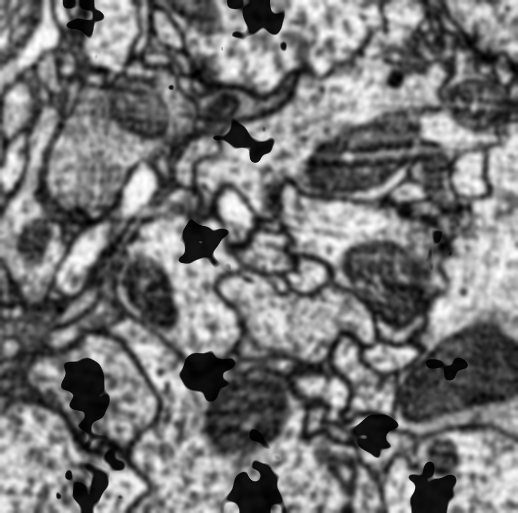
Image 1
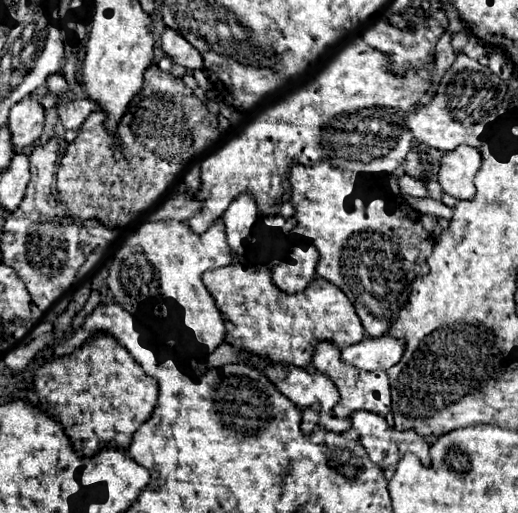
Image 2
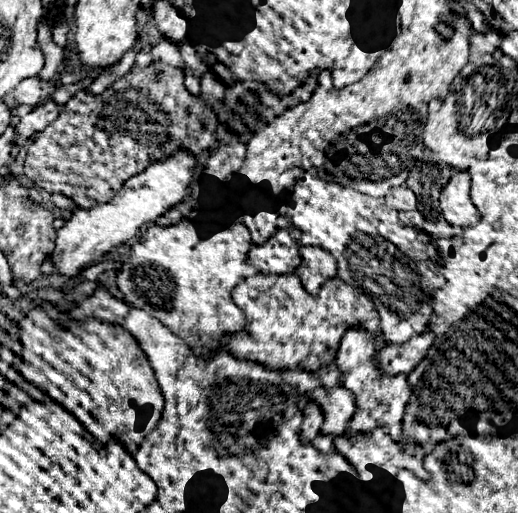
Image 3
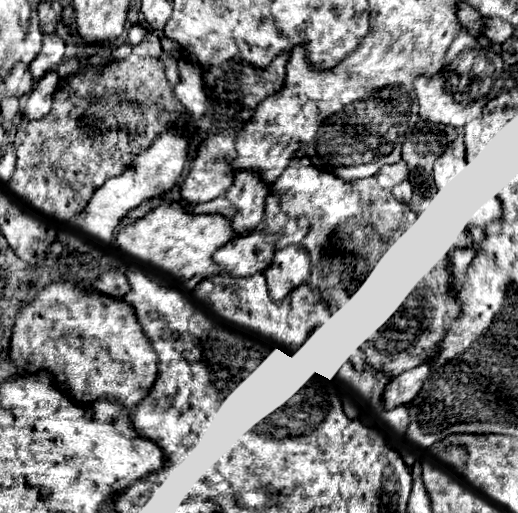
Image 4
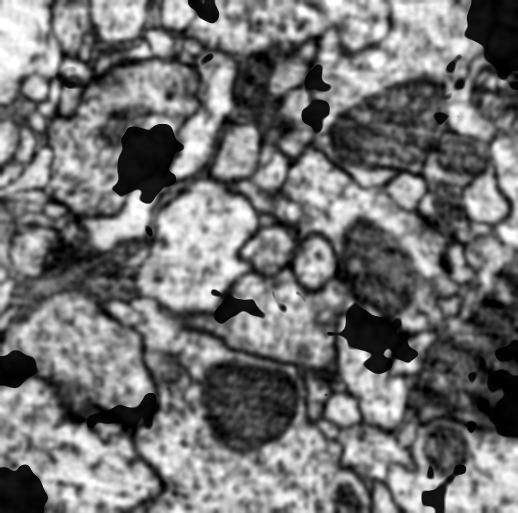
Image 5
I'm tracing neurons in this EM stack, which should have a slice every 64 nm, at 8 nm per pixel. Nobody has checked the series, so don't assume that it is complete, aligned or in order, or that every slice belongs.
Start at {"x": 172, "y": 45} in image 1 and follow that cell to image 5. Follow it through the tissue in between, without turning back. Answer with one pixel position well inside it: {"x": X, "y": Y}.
{"x": 178, "y": 12}

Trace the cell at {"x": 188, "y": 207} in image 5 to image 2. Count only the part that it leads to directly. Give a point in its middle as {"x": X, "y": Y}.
{"x": 157, "y": 273}

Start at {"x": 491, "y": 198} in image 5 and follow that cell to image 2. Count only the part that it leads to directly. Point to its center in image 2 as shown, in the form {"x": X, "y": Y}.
{"x": 459, "y": 168}

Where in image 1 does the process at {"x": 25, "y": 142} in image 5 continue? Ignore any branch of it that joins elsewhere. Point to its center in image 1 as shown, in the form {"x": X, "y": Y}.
{"x": 16, "y": 156}

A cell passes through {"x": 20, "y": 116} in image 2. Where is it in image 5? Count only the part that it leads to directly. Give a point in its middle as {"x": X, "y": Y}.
{"x": 1, "y": 146}

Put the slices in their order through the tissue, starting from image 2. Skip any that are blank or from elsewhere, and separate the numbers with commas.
2, 1, 3, 4, 5

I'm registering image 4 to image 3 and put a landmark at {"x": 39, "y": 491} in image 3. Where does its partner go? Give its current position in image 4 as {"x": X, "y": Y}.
{"x": 9, "y": 460}

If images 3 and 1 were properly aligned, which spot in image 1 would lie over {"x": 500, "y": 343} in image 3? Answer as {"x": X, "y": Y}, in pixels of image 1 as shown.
{"x": 487, "y": 356}

